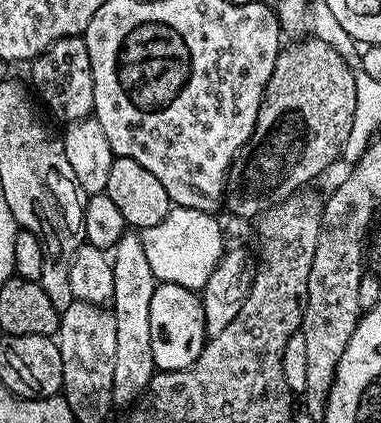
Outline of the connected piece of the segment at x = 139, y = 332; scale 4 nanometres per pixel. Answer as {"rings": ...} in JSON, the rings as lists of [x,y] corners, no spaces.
{"rings":[[[126,231],[111,252],[112,294],[111,311],[115,318],[115,365],[112,382],[114,405],[130,407],[145,392],[146,386],[157,371],[154,351],[151,350],[151,300],[158,280],[151,271],[141,237]]]}

